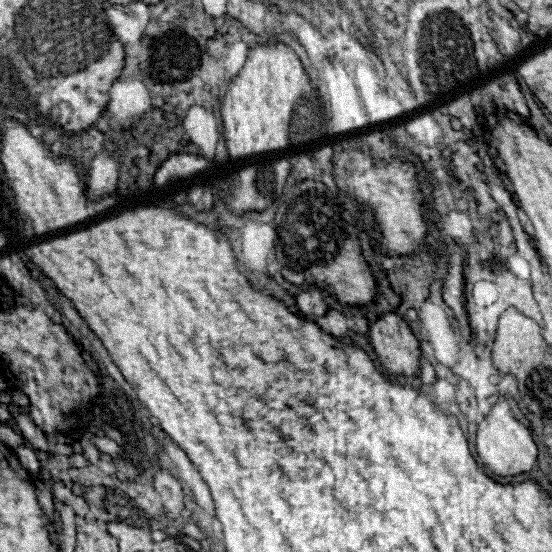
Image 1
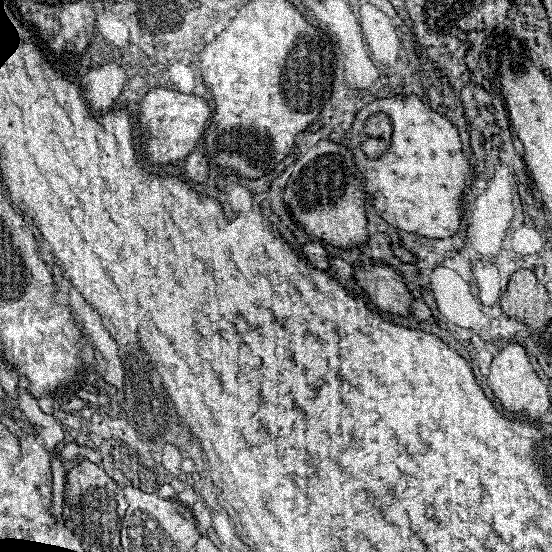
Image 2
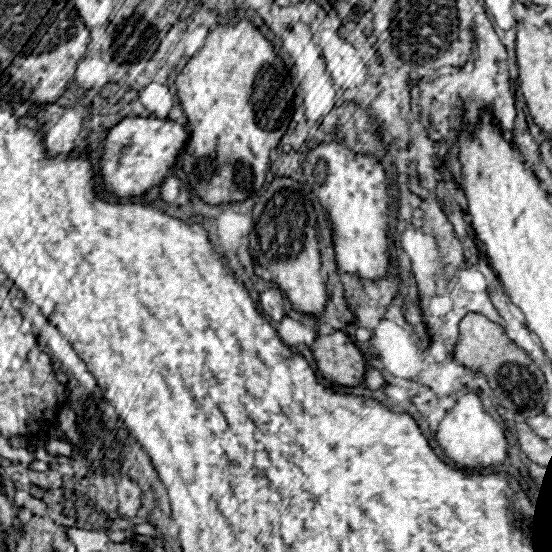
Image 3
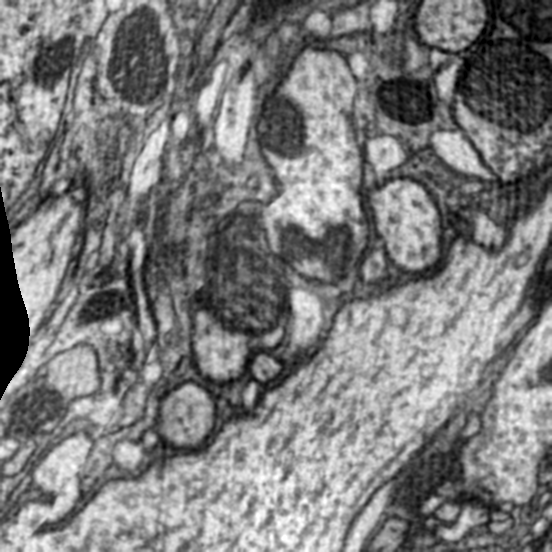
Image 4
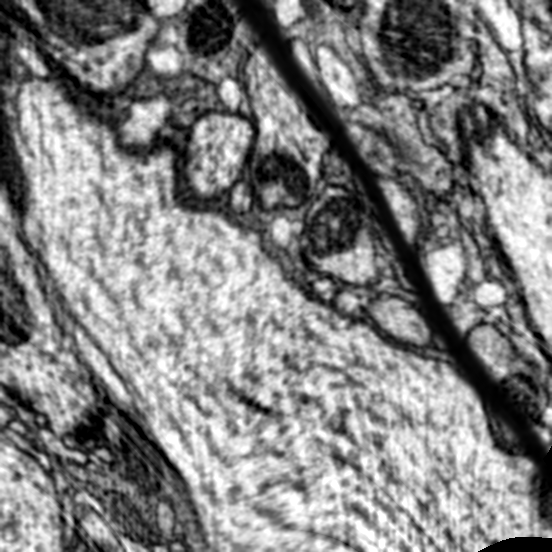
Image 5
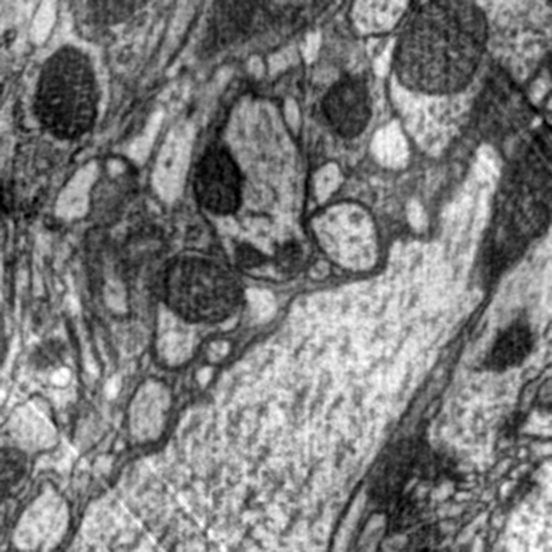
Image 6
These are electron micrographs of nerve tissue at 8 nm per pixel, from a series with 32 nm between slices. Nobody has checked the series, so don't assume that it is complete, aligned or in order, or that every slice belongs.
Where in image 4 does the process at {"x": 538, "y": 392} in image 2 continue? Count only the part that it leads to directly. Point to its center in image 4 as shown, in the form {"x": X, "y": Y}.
{"x": 71, "y": 466}

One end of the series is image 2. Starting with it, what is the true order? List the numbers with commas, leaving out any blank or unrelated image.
2, 5, 3, 1, 6, 4

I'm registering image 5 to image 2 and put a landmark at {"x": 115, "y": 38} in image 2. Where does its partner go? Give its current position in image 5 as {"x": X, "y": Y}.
{"x": 166, "y": 63}

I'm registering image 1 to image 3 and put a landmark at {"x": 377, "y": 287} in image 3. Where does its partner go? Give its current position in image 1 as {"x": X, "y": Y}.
{"x": 423, "y": 269}

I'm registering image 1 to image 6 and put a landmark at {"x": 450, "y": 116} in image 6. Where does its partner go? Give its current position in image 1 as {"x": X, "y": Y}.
{"x": 56, "y": 103}

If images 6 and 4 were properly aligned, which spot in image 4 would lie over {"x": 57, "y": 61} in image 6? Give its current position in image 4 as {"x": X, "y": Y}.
{"x": 131, "y": 19}

